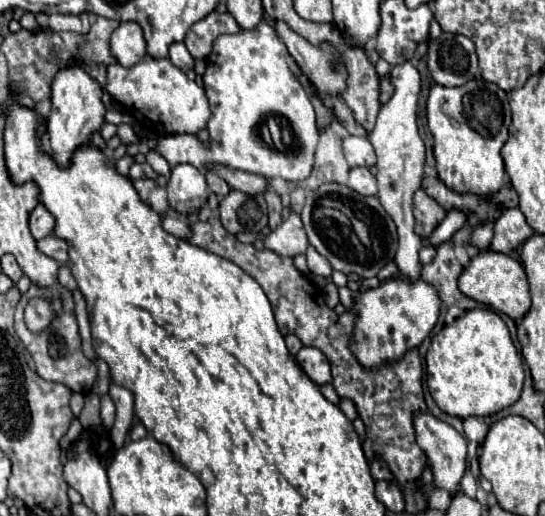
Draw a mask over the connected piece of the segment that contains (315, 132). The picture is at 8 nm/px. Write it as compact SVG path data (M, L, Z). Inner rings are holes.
M261 21L255 31L253 29L241 29L235 35L219 35L213 43L213 51L207 57L211 61L207 61L207 69L203 75L203 89L207 93L209 105L211 105L211 119L209 119L209 137L211 137L211 145L209 145L209 153L211 153L211 163L219 163L225 165L229 169L239 169L245 173L255 173L261 177L281 177L285 181L303 181L311 175L309 171L309 161L311 161L311 169L313 169L313 157L315 157L315 147L317 147L317 139L321 135L321 129L317 129L317 117L315 117L315 109L313 103L307 95L303 85L298 78L297 63L289 65L289 53L283 45L283 41L277 37L277 31L273 25L269 25L267 21ZM267 115L283 115L295 131L297 143L299 143L299 153L281 153L275 151L271 147L267 147L261 137L259 137L259 125L263 123L263 119Z

